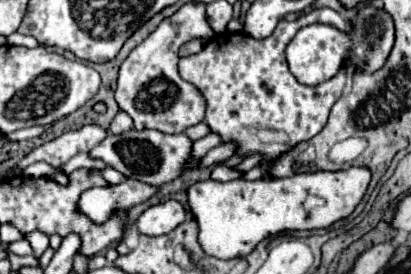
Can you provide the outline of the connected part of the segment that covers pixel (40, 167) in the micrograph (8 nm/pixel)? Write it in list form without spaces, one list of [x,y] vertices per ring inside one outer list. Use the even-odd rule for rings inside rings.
[[[36,162],[23,170],[23,176],[30,178],[47,177],[61,185],[69,182],[67,175],[58,172],[45,162]]]

